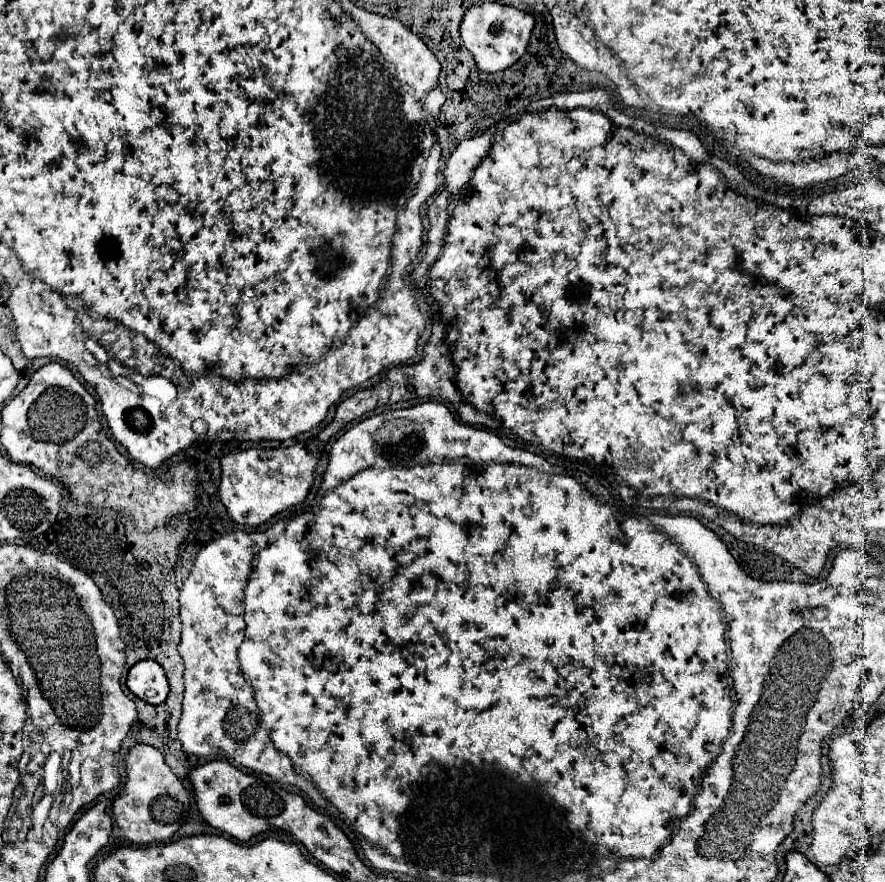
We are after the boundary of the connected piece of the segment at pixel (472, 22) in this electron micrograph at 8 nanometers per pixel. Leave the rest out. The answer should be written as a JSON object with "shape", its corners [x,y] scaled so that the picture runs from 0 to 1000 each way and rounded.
{"shape":[[[537,2],[521,23],[521,43],[525,54],[534,61],[539,77],[546,82],[564,82],[582,73],[595,57],[605,20],[586,9],[564,2]]]}

